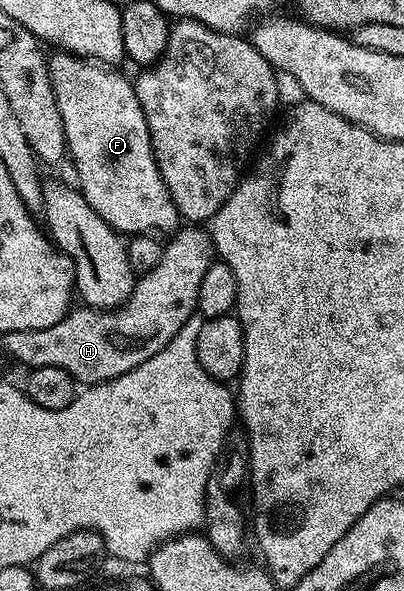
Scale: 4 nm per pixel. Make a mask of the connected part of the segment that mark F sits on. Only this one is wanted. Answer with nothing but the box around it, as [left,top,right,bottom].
[48,53,182,236]

